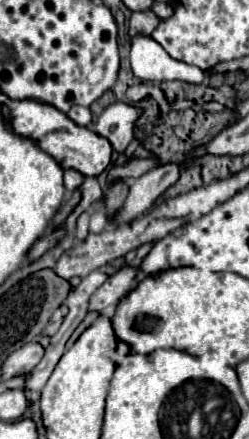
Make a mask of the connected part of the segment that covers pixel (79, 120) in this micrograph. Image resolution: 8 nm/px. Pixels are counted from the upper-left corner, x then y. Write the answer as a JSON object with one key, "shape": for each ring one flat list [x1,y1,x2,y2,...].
{"shape":[[75,106,67,112,67,116,77,124,77,126,91,126,91,112,87,106]]}

